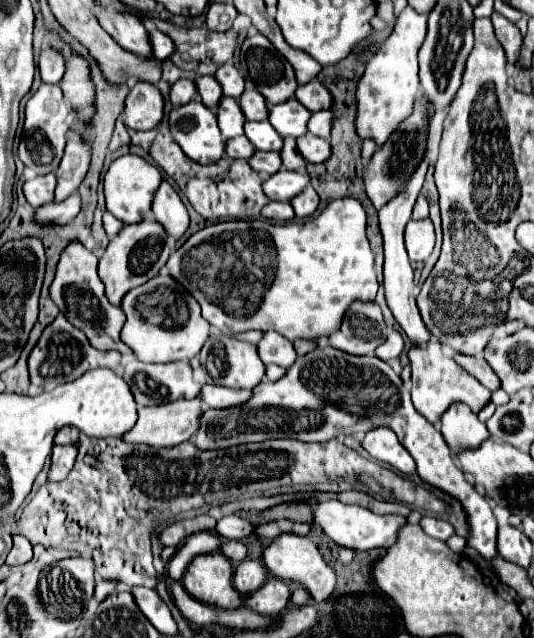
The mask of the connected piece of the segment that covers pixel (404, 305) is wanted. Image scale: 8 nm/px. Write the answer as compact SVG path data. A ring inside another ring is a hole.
M422 161L420 169L416 171L416 177L412 177L412 181L408 181L408 189L404 189L404 193L400 193L400 197L396 197L396 201L384 205L384 209L378 211L380 217L380 231L384 237L384 289L386 289L386 301L388 307L394 315L394 319L400 323L400 327L404 329L404 333L410 337L410 341L414 343L424 343L428 341L432 335L428 335L428 329L424 329L420 311L416 307L416 299L412 295L412 287L414 287L414 271L410 267L408 261L408 253L404 249L404 227L410 221L412 215L412 207L416 203L416 197L422 189L424 183L424 175L426 175L426 167L428 163Z

